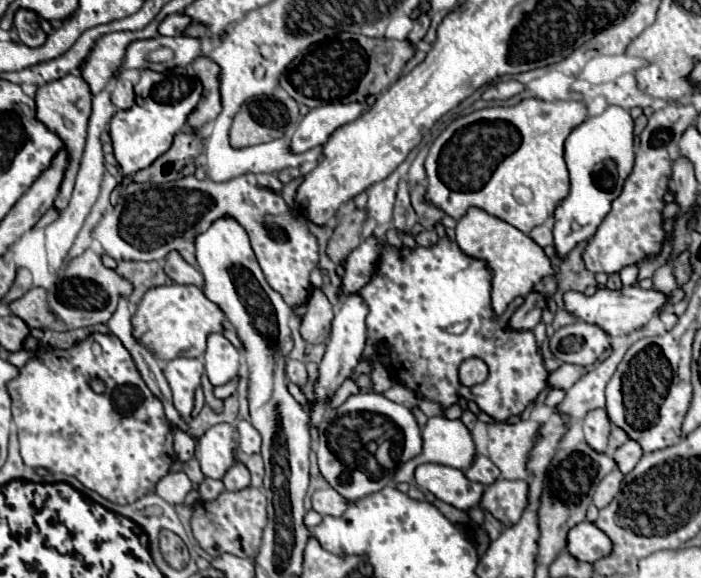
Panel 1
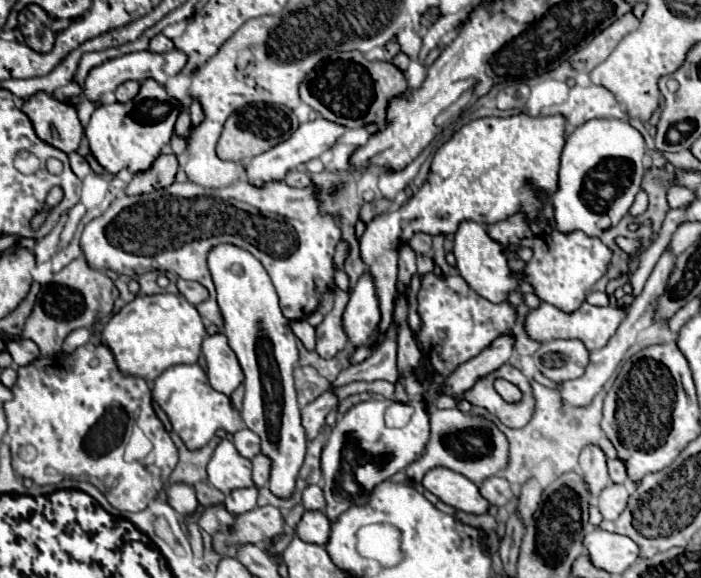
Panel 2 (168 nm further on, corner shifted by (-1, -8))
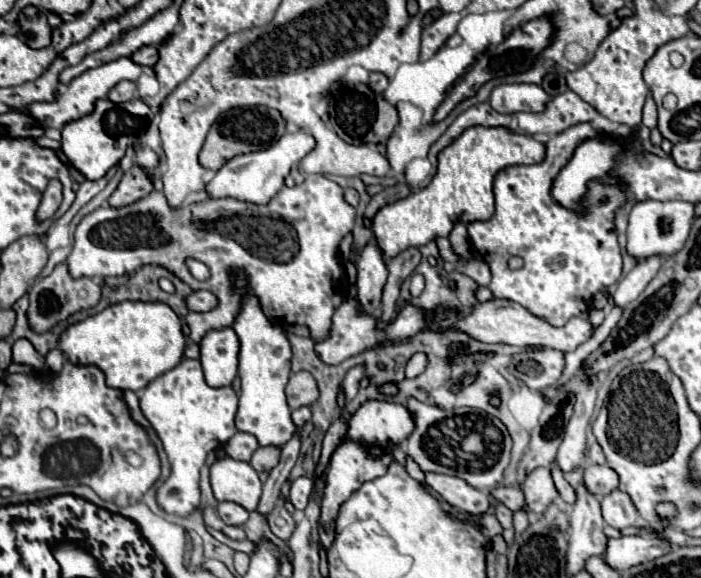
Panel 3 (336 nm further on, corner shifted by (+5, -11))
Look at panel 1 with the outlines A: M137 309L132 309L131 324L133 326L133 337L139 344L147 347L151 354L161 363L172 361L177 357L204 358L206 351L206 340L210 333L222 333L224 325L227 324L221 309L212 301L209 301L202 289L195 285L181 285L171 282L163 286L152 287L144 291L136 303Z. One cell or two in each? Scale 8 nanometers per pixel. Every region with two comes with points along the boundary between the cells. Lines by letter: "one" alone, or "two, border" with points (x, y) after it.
A: one

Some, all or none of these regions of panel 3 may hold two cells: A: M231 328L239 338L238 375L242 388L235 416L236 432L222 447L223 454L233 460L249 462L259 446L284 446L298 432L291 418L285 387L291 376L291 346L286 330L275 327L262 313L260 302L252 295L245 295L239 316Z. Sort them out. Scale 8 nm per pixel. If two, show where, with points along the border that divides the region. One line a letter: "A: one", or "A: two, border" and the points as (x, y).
A: two, border (236, 431), (251, 433), (259, 445)

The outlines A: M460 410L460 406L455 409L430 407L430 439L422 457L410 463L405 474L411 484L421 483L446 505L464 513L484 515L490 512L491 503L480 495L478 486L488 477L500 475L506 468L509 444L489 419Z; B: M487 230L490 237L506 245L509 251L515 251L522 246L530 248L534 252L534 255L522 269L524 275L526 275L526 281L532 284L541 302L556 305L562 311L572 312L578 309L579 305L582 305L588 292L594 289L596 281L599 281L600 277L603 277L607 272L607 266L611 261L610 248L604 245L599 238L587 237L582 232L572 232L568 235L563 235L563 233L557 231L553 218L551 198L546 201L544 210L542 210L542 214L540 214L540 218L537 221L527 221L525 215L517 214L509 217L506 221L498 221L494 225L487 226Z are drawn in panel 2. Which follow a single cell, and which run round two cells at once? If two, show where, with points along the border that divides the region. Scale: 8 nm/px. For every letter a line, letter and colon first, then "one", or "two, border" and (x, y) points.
A: two, border (421, 482), (421, 478), (431, 468), (434, 466), (445, 466), (463, 474), (477, 486)
B: one

